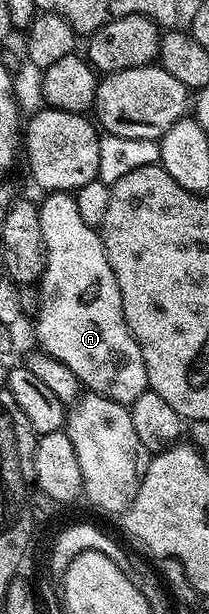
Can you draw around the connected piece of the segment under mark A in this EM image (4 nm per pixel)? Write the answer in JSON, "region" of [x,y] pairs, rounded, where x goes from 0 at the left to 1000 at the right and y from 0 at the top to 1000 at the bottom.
{"region":[[[258,311],[220,316],[211,322],[215,326],[191,326],[187,331],[187,373],[206,379],[215,436],[187,456],[177,505],[167,508],[167,518],[177,518],[177,521],[158,526],[158,539],[177,544],[177,559],[196,564],[182,567],[263,588],[321,594],[321,601],[340,601],[340,607],[359,607],[359,614],[378,614],[392,632],[421,634],[450,643],[483,643],[498,650],[627,660],[708,632],[703,601],[684,588],[684,575],[665,568],[665,562],[646,555],[646,549],[627,542],[627,536],[598,521],[598,511],[589,510],[589,484],[569,477],[569,464],[550,458],[550,445],[531,445],[531,432],[512,425],[512,412],[493,406],[493,393],[483,391],[469,371],[416,366],[416,360],[397,360],[397,347],[378,347],[378,334],[368,332],[364,322],[354,322],[335,313]]]}

